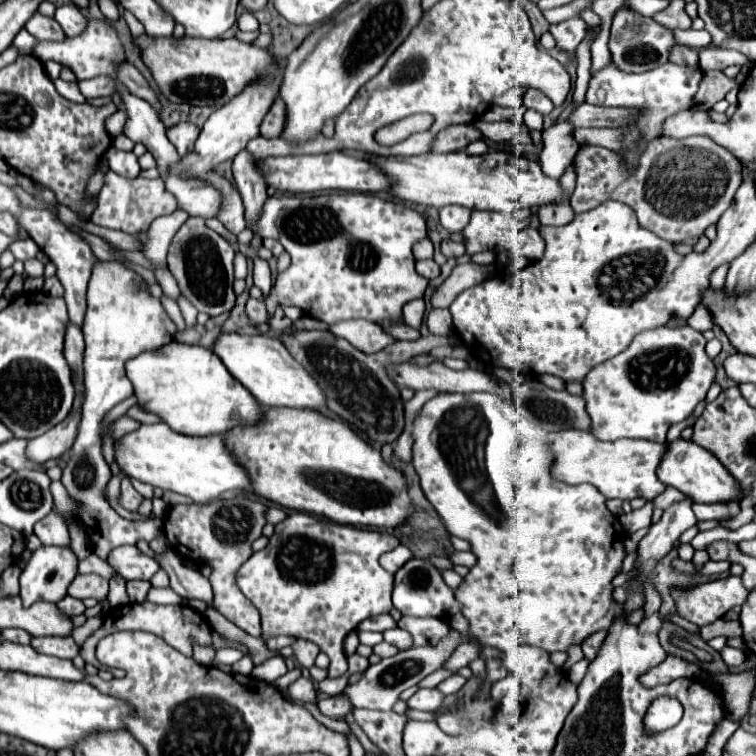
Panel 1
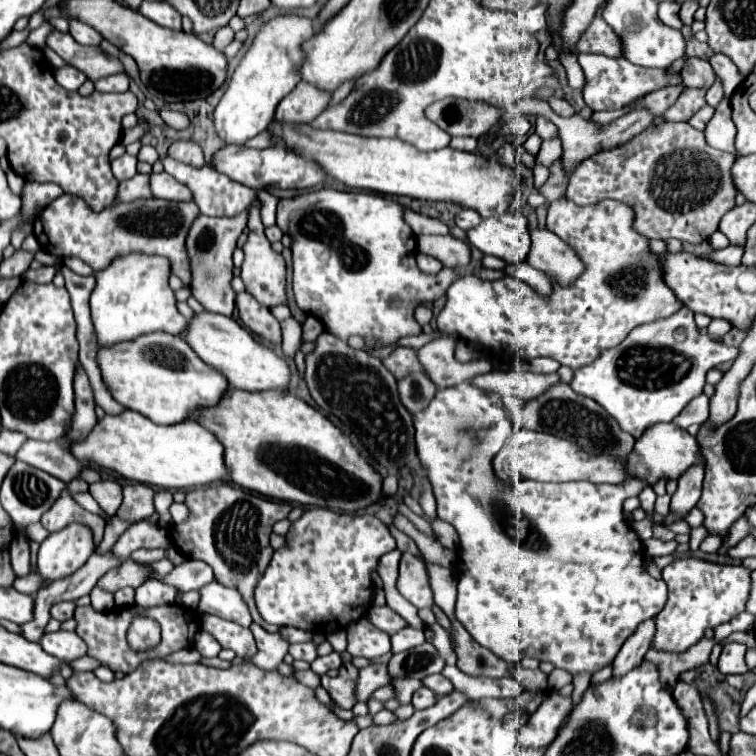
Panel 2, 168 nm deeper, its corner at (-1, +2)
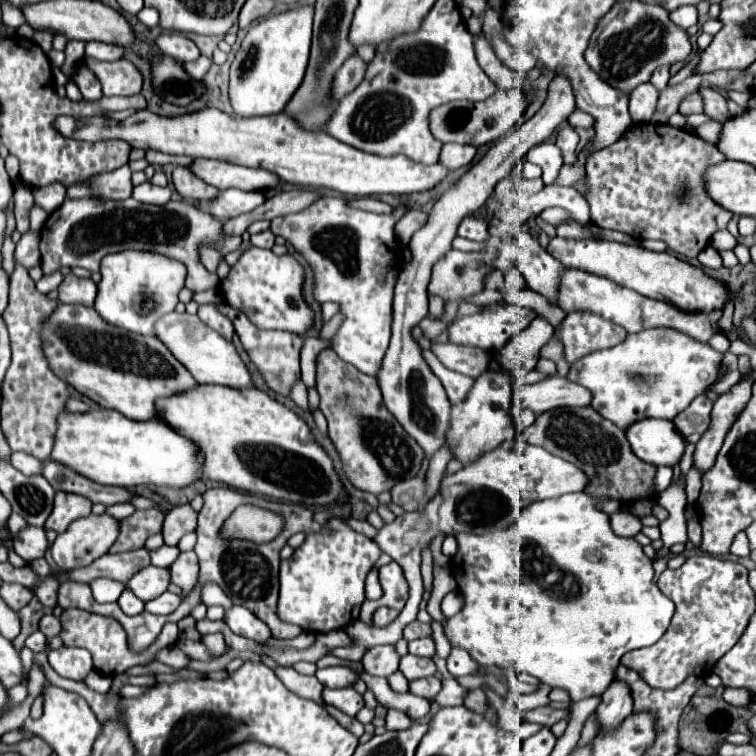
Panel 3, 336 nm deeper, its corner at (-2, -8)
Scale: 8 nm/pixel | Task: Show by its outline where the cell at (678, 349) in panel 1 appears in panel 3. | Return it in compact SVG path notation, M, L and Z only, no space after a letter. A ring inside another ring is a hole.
M647 329L611 349L595 351L577 359L571 365L569 381L587 387L593 393L591 407L613 421L619 429L627 429L633 421L645 417L673 419L683 411L691 399L705 393L711 381L717 377L717 365L723 355L713 351L679 331L673 329Z

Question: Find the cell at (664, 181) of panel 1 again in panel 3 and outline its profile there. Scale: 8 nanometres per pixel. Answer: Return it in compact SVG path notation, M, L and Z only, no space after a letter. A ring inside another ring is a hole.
M639 123L631 125L619 141L611 147L605 147L593 153L587 163L587 203L591 207L591 223L603 229L623 231L639 241L657 239L663 241L671 251L685 255L687 259L695 259L707 245L715 231L725 229L731 221L731 211L721 209L715 201L711 201L703 187L703 171L709 165L721 163L725 157L713 143L703 141L699 135L689 133L685 129L671 127L667 123Z

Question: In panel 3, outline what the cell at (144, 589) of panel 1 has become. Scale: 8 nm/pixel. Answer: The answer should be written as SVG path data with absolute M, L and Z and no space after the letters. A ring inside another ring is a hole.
M167 591L167 593L159 595L157 599L147 601L145 609L151 611L151 613L157 613L157 615L169 615L169 613L173 613L179 607L179 603L181 603L181 597Z

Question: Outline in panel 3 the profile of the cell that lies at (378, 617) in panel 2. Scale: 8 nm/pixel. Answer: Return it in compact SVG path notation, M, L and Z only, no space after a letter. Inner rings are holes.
M413 621L405 627L405 639L411 641L411 639L419 639L419 637L429 637L431 635L431 625L429 623L419 623L419 621Z

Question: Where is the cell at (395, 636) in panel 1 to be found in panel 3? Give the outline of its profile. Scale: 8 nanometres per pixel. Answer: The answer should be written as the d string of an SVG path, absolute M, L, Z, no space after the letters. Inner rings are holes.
M429 637L409 641L409 653L419 655L419 657L435 657L435 641Z

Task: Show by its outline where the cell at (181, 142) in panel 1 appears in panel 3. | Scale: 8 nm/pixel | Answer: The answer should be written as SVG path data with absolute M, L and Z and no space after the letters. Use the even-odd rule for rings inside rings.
M175 167L173 185L175 185L175 191L183 199L199 199L199 201L209 203L211 199L215 199L215 195L219 195L217 187L211 187L211 185L203 183L187 167Z

